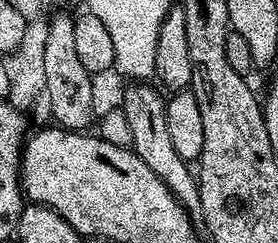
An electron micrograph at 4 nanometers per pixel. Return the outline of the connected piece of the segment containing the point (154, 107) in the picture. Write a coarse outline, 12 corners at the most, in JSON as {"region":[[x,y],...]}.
{"region":[[151,84],[123,94],[130,149],[191,216],[201,215],[192,167],[173,149],[167,103]]}

